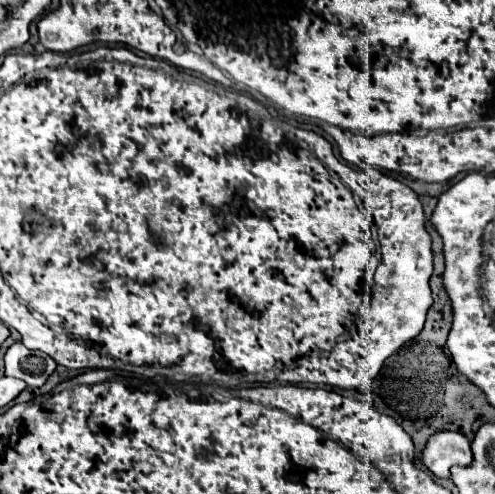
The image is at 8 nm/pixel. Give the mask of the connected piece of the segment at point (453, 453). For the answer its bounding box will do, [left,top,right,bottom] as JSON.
[422,432,474,478]

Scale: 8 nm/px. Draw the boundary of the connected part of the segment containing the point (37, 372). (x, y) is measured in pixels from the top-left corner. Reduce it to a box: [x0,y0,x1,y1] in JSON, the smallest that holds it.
[4,344,56,386]

